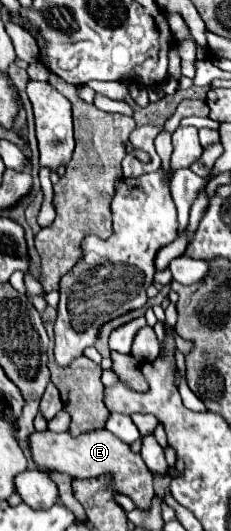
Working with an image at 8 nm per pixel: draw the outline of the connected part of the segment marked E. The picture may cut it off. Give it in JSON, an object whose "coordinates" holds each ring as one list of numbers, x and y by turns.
{"coordinates":[[100,429,100,431,88,431,86,435,70,435,68,431,64,433,52,433,52,431,34,431,28,439,28,451,40,471,58,471,66,473,72,479,86,479,86,477,98,477,110,473,114,477,114,485,118,491,128,495,138,509,148,509,150,501,154,497,152,489,152,473,146,467,144,459,136,453,130,451,130,447,114,437,110,431]]}

